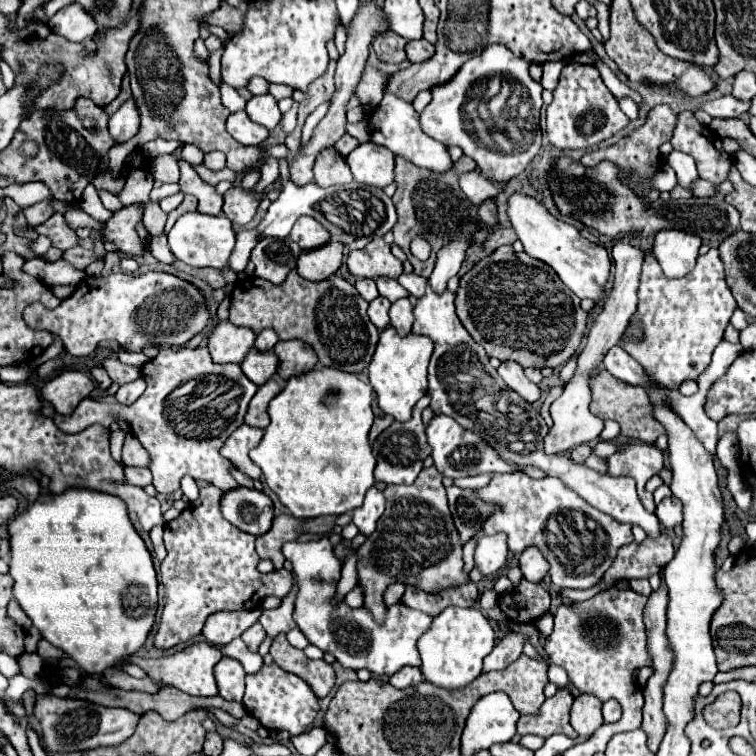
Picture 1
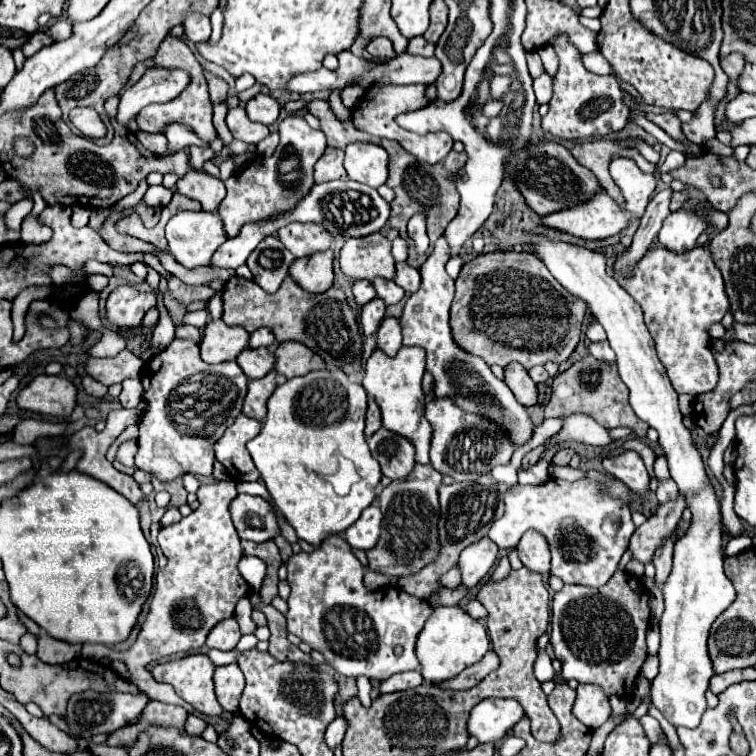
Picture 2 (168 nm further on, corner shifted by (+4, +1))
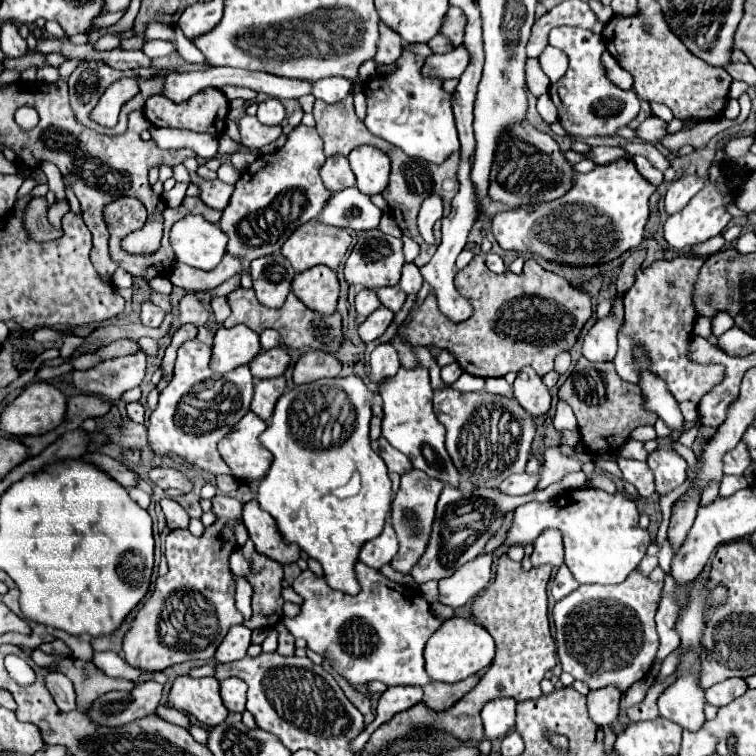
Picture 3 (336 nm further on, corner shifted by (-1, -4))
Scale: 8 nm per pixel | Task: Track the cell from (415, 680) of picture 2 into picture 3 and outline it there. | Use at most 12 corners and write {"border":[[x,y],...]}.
{"border":[[393,686],[379,698],[377,716],[351,740],[354,754],[395,714],[419,704],[419,686]]}

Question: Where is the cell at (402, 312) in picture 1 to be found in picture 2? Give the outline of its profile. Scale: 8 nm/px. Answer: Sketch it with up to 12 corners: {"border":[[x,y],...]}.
{"border":[[386,317],[378,329],[378,349],[396,355],[402,347],[398,317]]}

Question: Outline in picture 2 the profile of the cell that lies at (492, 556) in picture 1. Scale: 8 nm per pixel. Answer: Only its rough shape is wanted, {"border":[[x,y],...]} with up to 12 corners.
{"border":[[488,537],[466,547],[458,561],[462,583],[478,585],[500,551]]}

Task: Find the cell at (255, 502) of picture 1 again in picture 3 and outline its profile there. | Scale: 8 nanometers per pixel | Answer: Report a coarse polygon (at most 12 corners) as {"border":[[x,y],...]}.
{"border":[[257,500],[243,506],[243,524],[259,554],[279,564],[301,550],[281,540],[275,520]]}

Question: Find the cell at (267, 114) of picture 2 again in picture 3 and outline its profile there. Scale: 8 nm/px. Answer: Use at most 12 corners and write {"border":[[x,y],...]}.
{"border":[[277,98],[259,104],[259,122],[273,126],[287,118]]}

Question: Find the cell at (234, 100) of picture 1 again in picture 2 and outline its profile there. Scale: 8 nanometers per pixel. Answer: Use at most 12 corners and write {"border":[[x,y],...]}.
{"border":[[218,7],[210,16],[212,34],[207,43],[219,41],[223,29],[223,14]]}

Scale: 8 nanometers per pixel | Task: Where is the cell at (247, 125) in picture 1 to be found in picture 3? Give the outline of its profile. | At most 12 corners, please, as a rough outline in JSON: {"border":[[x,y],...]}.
{"border":[[257,116],[239,120],[241,144],[263,148],[275,142],[281,126],[261,124]]}

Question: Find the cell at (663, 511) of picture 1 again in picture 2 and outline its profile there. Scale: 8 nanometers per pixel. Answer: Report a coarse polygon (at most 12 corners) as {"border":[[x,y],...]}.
{"border":[[672,479],[660,481],[658,503],[676,501],[678,487]]}

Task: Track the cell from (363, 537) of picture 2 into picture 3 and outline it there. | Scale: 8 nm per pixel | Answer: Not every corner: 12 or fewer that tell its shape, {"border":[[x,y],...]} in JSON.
{"border":[[387,524],[361,548],[359,560],[379,570],[399,550],[395,530]]}

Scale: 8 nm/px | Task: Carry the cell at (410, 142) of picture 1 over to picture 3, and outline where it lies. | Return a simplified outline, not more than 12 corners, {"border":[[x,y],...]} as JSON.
{"border":[[405,50],[365,82],[365,126],[407,156],[459,150],[453,94]]}

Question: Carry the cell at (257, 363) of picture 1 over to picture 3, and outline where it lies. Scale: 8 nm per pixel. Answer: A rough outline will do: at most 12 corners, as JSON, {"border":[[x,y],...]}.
{"border":[[283,346],[259,352],[253,378],[281,376],[291,364]]}

